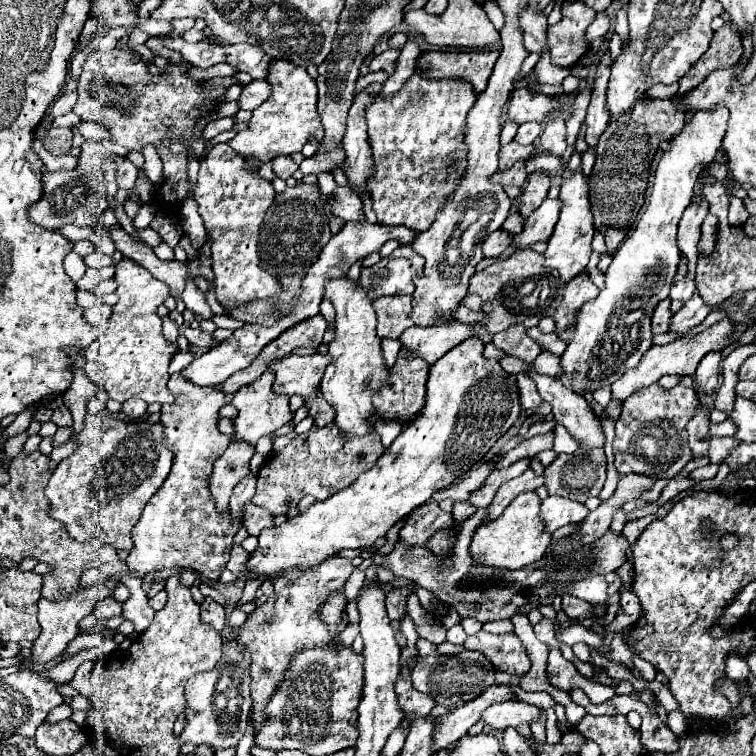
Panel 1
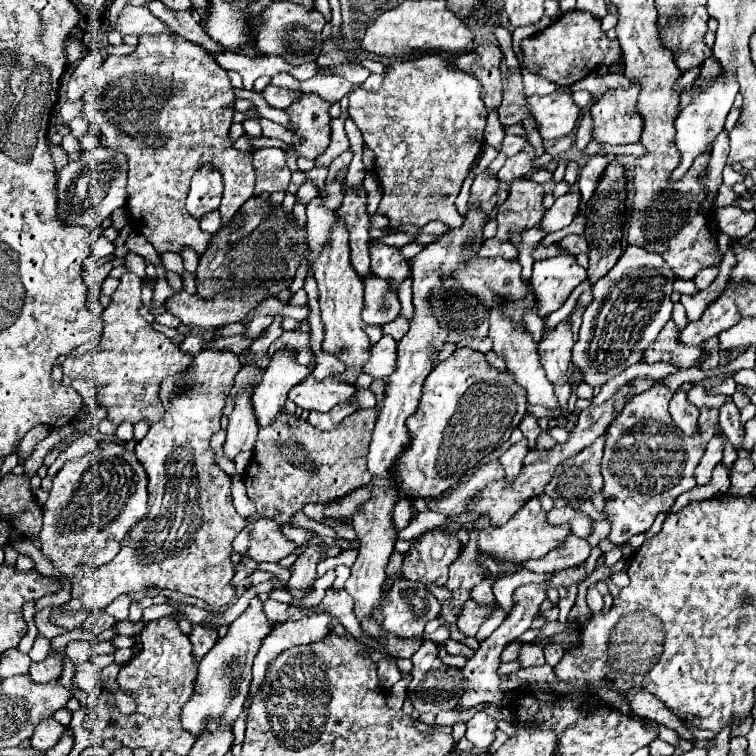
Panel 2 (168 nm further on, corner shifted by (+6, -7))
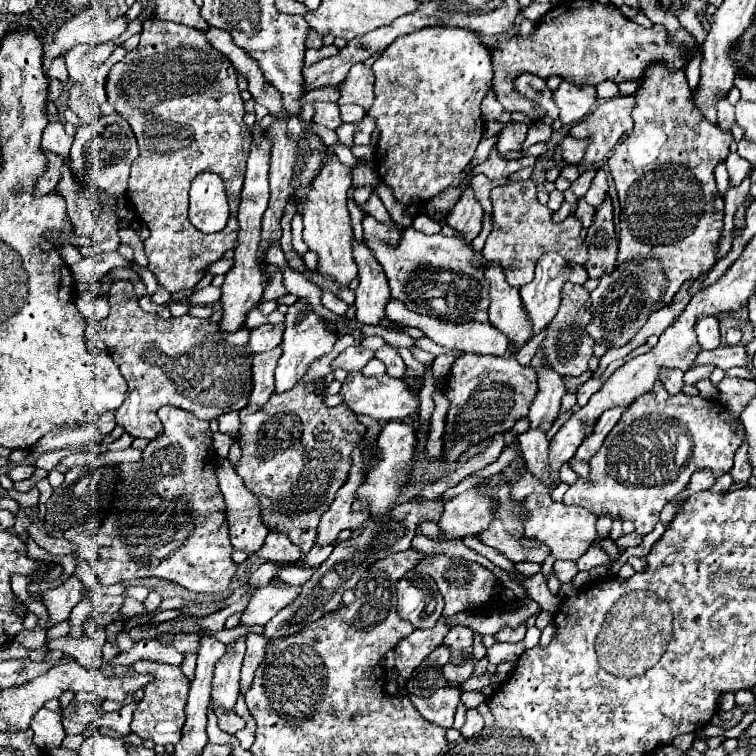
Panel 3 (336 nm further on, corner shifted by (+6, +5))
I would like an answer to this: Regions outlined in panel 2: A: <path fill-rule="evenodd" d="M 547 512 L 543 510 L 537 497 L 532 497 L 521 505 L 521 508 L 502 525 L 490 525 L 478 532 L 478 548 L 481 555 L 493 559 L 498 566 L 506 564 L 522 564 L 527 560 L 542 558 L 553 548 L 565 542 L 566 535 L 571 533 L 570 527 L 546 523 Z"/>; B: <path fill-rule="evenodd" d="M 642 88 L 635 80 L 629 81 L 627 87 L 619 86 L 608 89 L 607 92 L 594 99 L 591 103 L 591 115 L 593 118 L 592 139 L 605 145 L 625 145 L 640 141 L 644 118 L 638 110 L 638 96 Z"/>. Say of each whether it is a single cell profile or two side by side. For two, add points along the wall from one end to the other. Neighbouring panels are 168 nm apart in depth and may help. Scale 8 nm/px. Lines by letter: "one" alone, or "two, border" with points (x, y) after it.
A: one
B: one

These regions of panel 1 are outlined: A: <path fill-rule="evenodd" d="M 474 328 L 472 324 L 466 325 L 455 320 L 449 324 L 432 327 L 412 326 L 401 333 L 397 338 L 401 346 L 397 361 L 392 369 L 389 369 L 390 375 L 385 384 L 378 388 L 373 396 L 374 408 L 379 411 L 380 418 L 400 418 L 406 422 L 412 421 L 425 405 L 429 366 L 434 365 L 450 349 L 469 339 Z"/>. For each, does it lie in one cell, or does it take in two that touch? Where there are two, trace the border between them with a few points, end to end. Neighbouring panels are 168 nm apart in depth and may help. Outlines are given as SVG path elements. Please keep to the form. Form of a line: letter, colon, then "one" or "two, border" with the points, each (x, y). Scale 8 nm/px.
A: two, border (401, 348), (406, 348), (414, 356), (419, 356), (429, 365)

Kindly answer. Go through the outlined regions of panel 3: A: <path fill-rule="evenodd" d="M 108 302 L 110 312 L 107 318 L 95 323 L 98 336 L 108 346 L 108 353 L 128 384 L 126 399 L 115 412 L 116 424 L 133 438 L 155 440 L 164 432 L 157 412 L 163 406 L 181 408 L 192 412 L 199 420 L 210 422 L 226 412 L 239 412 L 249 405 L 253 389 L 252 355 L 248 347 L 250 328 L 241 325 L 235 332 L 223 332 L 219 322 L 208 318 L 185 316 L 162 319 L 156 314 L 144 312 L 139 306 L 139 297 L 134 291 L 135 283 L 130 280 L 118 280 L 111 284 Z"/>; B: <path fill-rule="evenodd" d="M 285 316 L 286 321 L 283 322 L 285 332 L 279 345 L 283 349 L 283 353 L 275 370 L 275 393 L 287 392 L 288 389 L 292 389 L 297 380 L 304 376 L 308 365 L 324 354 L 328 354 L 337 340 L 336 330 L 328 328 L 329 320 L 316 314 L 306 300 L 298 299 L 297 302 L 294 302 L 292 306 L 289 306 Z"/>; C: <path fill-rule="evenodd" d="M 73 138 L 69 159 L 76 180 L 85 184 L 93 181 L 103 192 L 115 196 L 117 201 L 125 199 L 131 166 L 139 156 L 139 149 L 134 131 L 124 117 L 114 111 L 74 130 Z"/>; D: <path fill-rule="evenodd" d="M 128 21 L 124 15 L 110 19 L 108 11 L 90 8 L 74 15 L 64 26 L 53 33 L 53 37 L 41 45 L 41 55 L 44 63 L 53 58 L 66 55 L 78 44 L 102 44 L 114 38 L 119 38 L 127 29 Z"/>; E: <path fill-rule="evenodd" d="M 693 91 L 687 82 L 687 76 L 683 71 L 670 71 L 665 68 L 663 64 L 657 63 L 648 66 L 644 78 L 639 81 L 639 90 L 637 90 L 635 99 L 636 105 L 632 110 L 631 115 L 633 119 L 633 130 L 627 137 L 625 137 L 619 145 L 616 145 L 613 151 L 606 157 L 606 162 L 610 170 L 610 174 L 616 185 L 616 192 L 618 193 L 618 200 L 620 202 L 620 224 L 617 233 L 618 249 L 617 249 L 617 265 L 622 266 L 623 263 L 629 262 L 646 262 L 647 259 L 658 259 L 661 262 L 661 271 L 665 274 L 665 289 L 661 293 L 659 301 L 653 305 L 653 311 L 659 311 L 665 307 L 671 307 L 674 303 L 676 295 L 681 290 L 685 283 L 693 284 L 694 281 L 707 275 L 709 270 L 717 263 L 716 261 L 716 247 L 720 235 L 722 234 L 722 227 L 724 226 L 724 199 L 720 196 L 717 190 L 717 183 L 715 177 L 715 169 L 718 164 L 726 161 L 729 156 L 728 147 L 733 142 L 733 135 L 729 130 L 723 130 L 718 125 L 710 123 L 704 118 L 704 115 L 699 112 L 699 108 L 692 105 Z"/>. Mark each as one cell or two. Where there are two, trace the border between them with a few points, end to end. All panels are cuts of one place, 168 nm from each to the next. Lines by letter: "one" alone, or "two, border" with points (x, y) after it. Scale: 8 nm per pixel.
A: one
B: one
C: one
D: one
E: one

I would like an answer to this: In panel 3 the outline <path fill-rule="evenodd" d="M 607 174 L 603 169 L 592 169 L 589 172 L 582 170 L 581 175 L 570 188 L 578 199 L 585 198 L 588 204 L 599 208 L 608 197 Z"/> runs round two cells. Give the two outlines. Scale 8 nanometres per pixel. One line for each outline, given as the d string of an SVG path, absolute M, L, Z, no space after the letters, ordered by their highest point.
M596 168L585 172L582 170L581 175L574 183L571 183L570 188L578 199L586 197L588 189L591 188L592 182L595 180Z
M596 169L595 180L592 182L591 188L588 189L585 200L591 206L599 208L608 197L607 174L603 169Z

